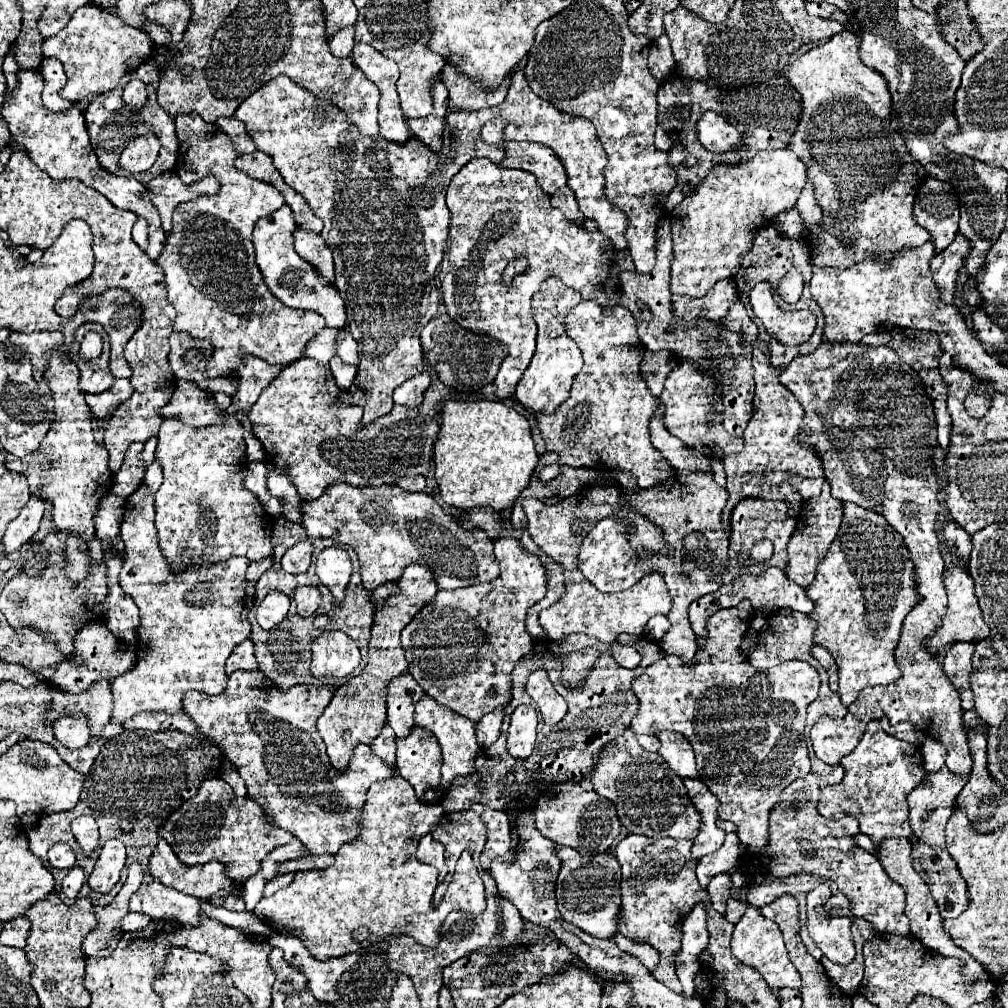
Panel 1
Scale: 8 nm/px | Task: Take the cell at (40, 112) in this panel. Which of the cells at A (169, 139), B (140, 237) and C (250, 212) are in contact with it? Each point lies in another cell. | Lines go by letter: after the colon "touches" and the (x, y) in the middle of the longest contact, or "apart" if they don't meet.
A: touches (96, 153)
B: touches (146, 229)
C: touches (163, 248)

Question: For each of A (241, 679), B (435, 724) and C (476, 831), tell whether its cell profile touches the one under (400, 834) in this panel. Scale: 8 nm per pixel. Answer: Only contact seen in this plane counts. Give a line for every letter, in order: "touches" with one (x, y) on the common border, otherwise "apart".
A: touches (362, 811)
B: touches (430, 803)
C: touches (439, 822)

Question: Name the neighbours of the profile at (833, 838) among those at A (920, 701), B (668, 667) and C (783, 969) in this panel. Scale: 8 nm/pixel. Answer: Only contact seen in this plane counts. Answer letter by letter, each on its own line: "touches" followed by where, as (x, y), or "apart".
A: touches (827, 763)
B: touches (775, 804)
C: touches (742, 915)

